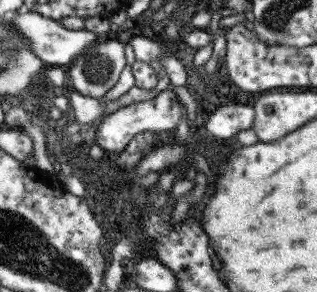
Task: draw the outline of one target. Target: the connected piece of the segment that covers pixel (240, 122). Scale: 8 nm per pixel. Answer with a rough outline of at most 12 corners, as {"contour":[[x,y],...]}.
{"contour":[[224,105],[206,129],[224,141],[251,129],[252,105]]}

